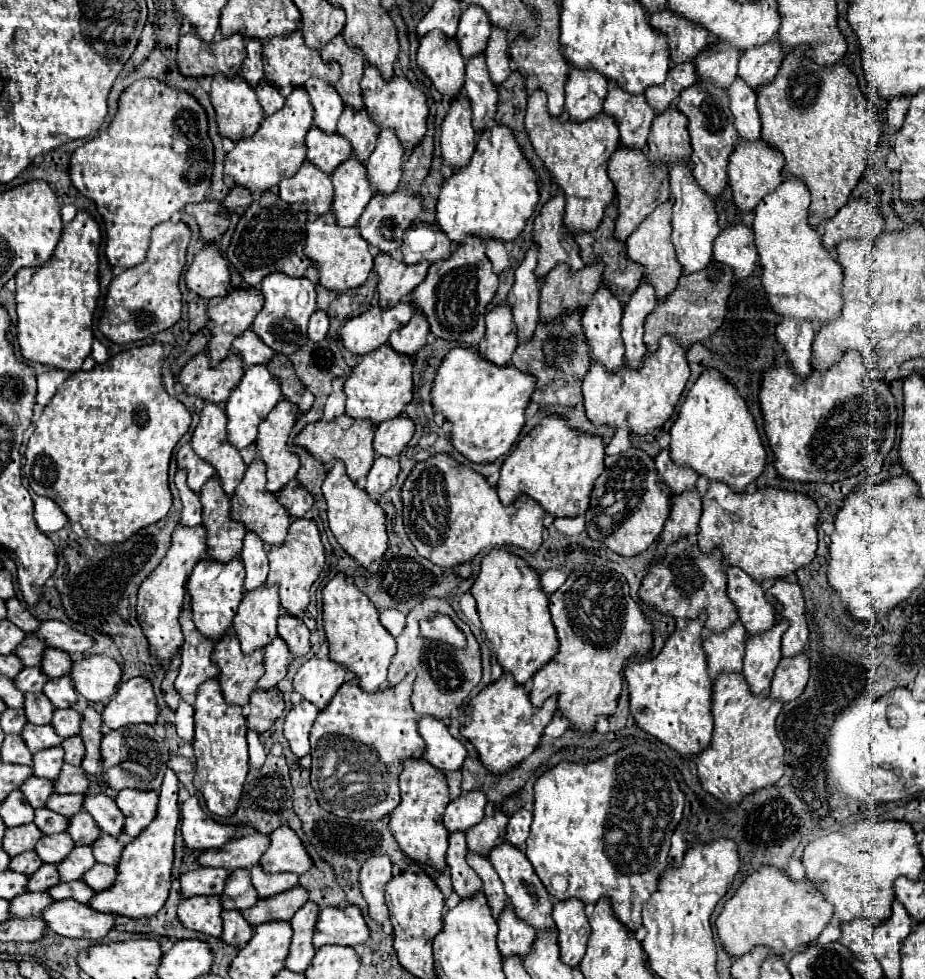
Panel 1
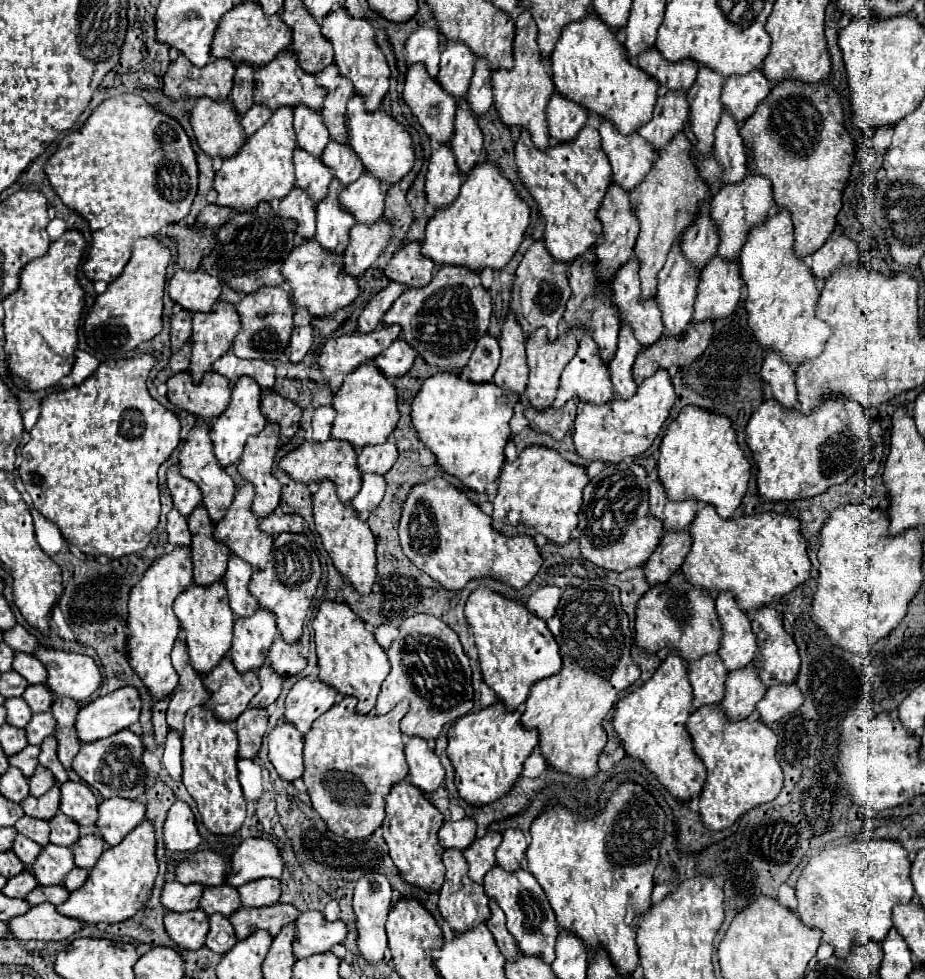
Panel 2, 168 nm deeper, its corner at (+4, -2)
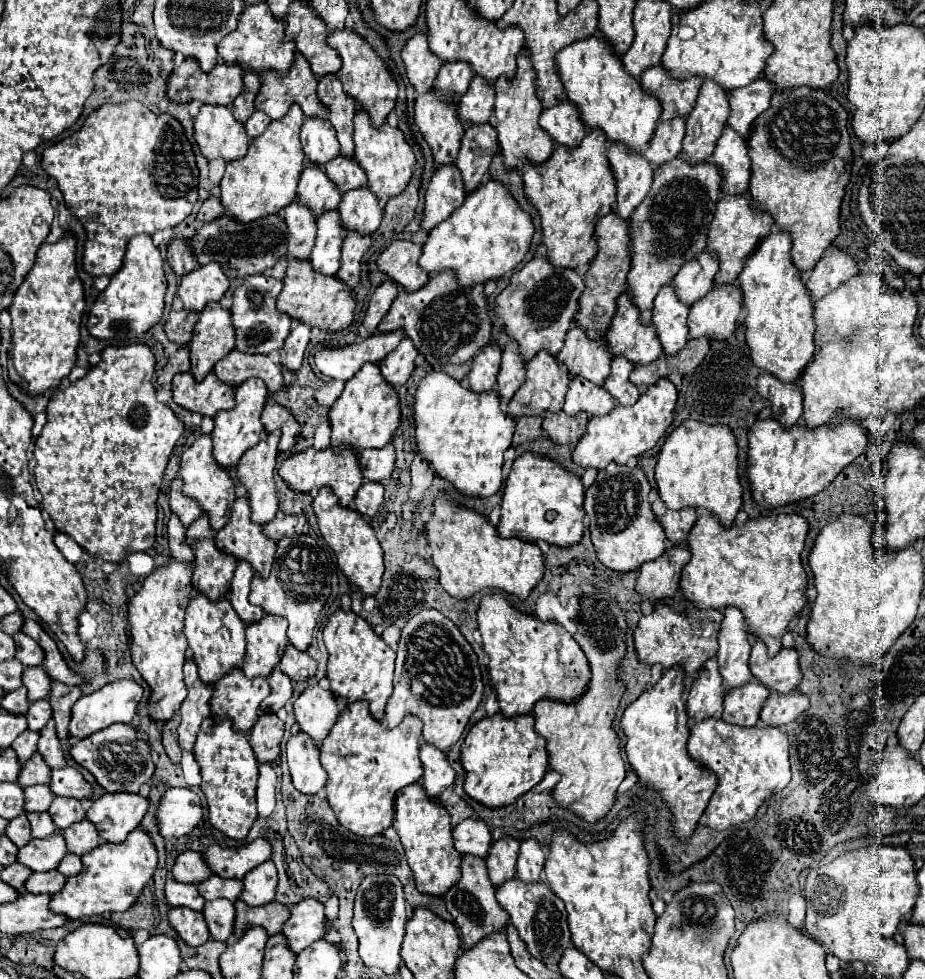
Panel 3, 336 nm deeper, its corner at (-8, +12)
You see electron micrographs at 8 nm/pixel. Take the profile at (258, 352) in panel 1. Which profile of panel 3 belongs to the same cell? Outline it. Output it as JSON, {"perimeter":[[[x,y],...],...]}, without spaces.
{"perimeter":[[[233,350],[215,364],[213,372],[221,382],[229,386],[239,386],[249,378],[261,378],[269,394],[277,392],[283,386],[281,368],[263,354],[241,354]]]}

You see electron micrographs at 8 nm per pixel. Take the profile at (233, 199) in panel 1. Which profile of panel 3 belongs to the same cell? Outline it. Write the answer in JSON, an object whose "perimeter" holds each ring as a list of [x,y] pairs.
{"perimeter":[[[207,198],[207,200],[201,204],[199,212],[197,212],[197,220],[199,220],[199,222],[211,222],[211,220],[219,218],[221,214],[223,214],[223,210],[221,210],[221,200],[219,200],[219,198]]]}

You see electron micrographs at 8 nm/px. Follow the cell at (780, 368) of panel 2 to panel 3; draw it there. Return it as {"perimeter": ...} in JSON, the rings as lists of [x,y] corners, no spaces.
{"perimeter":[[[761,374],[757,378],[757,394],[771,404],[771,416],[785,428],[793,428],[803,414],[803,398],[797,384],[781,386],[775,378]]]}

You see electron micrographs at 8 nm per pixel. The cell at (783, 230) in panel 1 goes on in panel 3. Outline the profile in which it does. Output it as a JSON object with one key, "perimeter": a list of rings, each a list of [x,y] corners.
{"perimeter":[[[783,232],[769,234],[769,238],[765,238],[765,242],[761,242],[761,246],[749,256],[749,262],[745,262],[745,268],[741,270],[741,274],[737,278],[737,284],[743,294],[743,306],[747,308],[745,340],[747,340],[747,348],[749,348],[749,358],[751,358],[753,366],[775,376],[781,382],[795,382],[801,376],[801,372],[805,370],[805,366],[811,362],[813,352],[815,352],[813,300],[809,298],[809,292],[801,280],[801,272],[791,262],[789,250],[791,250],[789,234],[783,234]]]}

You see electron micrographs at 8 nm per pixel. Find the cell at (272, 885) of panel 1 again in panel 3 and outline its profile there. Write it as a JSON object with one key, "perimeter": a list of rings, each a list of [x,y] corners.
{"perimeter":[[[267,860],[243,878],[243,892],[239,900],[243,900],[247,906],[265,906],[273,902],[275,888],[277,888],[277,870],[275,864]]]}

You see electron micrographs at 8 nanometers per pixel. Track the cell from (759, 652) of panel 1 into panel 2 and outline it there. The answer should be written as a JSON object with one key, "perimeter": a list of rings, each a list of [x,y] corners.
{"perimeter":[[[749,664],[745,668],[733,670],[729,672],[727,678],[727,692],[723,698],[723,708],[727,712],[727,716],[741,720],[747,718],[749,714],[753,714],[757,702],[763,698],[765,694],[765,684],[759,678],[759,668],[757,664]]]}

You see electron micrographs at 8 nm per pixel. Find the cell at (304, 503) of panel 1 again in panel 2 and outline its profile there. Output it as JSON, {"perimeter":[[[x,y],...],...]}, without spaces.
{"perimeter":[[[271,512],[261,520],[261,526],[273,536],[279,536],[281,532],[303,532],[303,518],[299,514]]]}

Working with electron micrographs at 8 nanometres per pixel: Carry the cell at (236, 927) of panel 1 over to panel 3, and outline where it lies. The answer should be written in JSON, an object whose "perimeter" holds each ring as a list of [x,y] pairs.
{"perimeter":[[[225,898],[205,902],[203,916],[213,940],[225,942],[233,936],[233,902]]]}

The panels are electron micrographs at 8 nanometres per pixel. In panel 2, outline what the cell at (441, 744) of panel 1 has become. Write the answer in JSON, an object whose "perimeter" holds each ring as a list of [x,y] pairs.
{"perimeter":[[[407,736],[405,744],[405,758],[409,764],[409,776],[411,782],[423,790],[425,794],[437,790],[443,784],[445,778],[445,768],[435,754],[433,748],[429,748],[427,740],[419,736]]]}

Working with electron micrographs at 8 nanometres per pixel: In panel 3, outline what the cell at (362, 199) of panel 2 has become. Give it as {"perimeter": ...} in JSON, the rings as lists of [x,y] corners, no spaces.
{"perimeter":[[[365,186],[361,190],[351,190],[345,194],[337,206],[337,212],[345,230],[353,230],[363,236],[375,232],[383,218],[381,204],[373,198],[373,194],[369,194],[369,190],[365,190]]]}

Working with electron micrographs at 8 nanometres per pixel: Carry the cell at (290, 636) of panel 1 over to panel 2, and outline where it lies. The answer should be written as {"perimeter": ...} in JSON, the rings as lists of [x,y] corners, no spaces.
{"perimeter":[[[281,636],[275,638],[275,642],[269,650],[269,662],[271,662],[271,668],[281,676],[301,674],[301,670],[307,664],[307,660],[301,654],[301,644],[299,642],[285,644],[285,640]]]}

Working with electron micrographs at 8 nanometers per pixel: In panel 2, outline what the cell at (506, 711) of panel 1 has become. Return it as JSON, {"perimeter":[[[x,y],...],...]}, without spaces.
{"perimeter":[[[501,700],[479,710],[469,712],[453,722],[449,734],[447,754],[455,766],[455,784],[459,796],[469,804],[491,804],[499,800],[521,776],[523,762],[539,744],[537,728],[521,726],[521,714],[509,712]]]}

